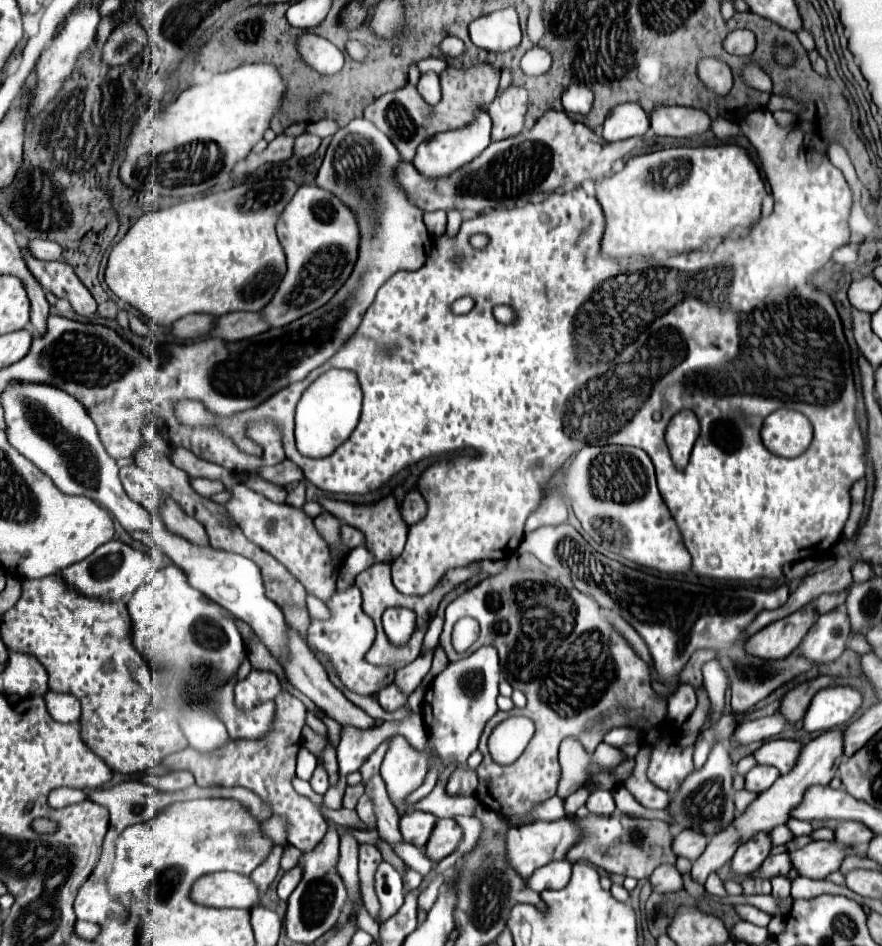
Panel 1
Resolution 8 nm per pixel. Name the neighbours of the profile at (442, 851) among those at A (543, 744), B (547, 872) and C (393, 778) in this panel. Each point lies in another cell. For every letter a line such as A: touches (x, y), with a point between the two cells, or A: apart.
A: apart
B: apart
C: apart

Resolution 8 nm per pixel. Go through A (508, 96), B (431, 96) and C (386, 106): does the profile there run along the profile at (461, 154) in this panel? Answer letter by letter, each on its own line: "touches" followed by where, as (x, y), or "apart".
A: touches (490, 127)
B: apart
C: touches (445, 131)

